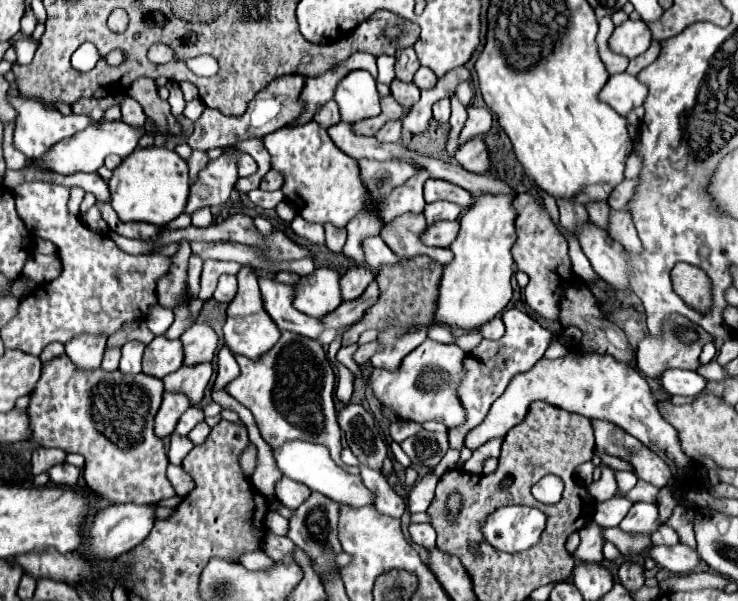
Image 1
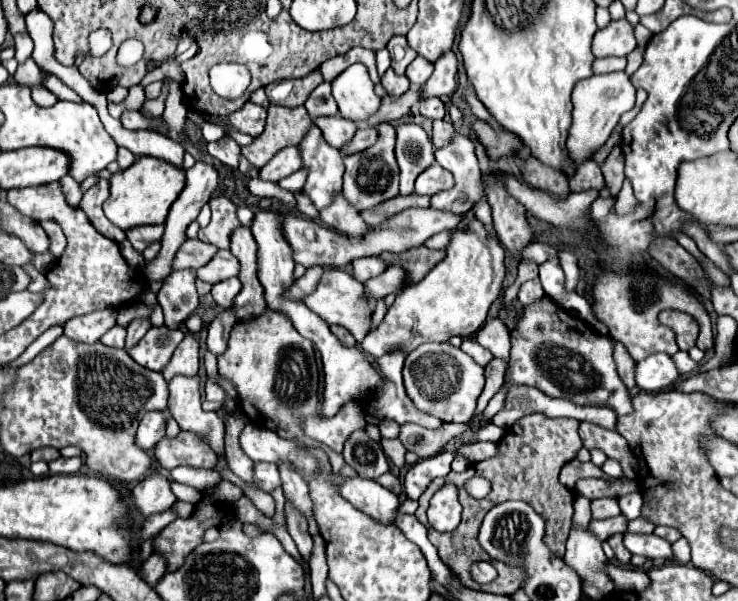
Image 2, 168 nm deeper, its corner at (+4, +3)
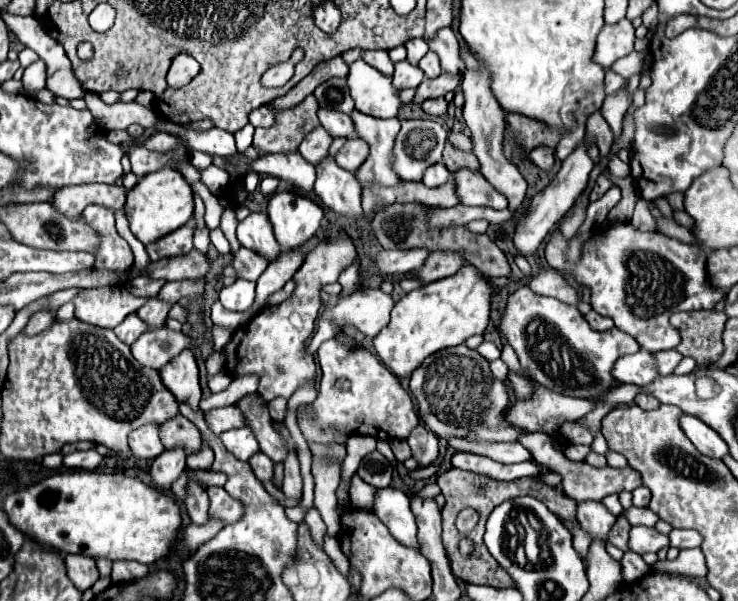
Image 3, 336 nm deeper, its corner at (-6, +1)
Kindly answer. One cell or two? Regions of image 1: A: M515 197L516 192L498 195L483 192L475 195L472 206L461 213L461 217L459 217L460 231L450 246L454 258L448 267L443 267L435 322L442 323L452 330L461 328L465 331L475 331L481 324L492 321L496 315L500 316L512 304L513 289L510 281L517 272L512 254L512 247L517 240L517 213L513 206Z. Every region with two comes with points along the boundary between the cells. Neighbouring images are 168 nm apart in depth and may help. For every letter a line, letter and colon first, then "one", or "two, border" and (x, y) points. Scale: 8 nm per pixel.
A: one

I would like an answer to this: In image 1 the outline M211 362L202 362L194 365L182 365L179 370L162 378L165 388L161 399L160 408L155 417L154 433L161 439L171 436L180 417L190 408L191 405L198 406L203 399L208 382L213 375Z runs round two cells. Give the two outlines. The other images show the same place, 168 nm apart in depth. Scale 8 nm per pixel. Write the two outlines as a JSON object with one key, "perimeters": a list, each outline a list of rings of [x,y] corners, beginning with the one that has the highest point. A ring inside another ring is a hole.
{"perimeters":[[[[211,362],[182,365],[179,370],[162,378],[165,391],[184,392],[191,405],[198,406],[213,375]]],[[[165,391],[155,417],[154,433],[156,436],[161,439],[171,436],[178,420],[190,406],[191,402],[184,392]]]]}

